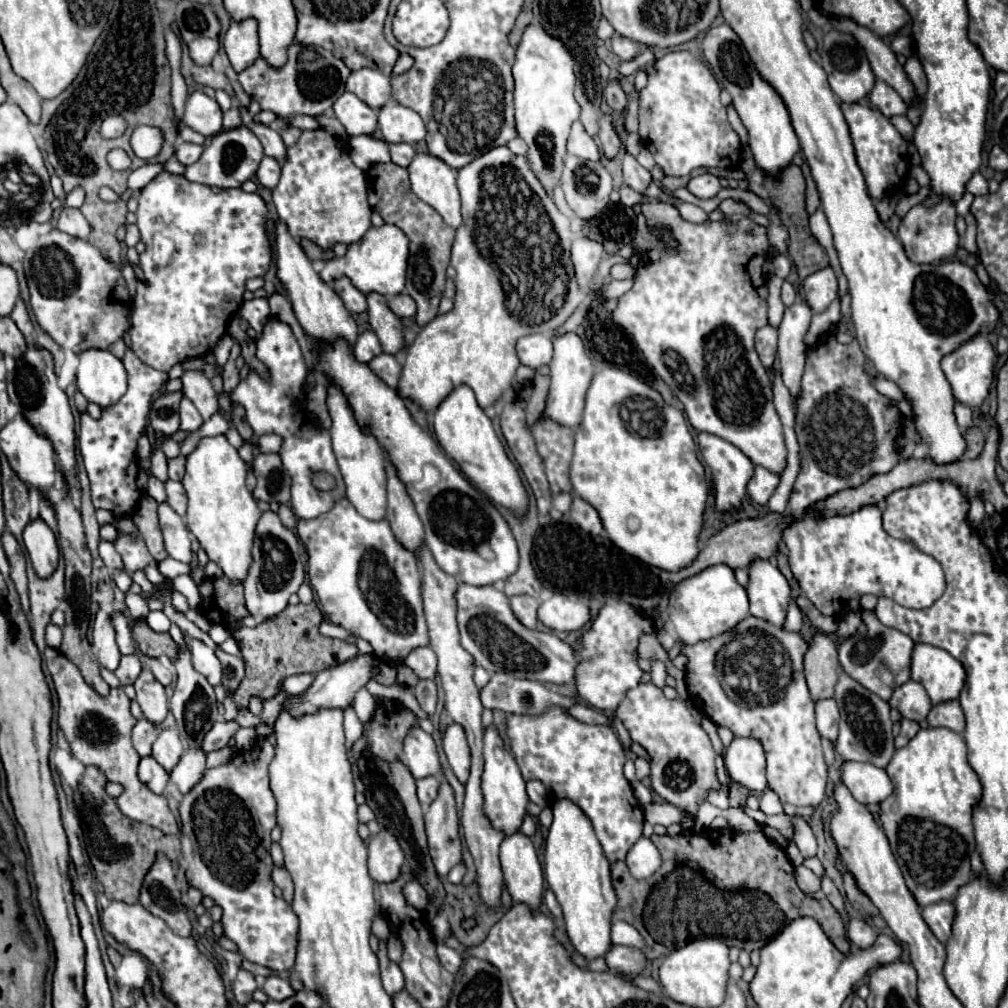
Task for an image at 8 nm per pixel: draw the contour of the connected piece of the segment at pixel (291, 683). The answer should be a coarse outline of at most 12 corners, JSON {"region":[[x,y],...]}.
{"region":[[295,674],[283,682],[289,696],[311,686],[313,674]]}

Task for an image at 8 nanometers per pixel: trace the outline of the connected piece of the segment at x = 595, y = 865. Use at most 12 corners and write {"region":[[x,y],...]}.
{"region":[[555,800],[545,880],[585,960],[611,950],[611,864]]}

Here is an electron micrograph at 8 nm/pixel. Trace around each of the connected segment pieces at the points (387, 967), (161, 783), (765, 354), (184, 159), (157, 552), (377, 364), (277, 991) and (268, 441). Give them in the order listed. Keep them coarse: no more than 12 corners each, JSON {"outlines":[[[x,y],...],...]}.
{"outlines":[[[379,942],[379,968],[383,988],[389,996],[403,990],[403,974],[385,954]],[[141,758],[139,780],[163,794],[169,774],[155,758]],[[769,324],[755,334],[755,348],[765,368],[775,362],[777,328]],[[181,142],[175,156],[183,166],[197,162],[203,146]],[[145,492],[133,522],[156,562],[167,557],[157,502]],[[379,354],[369,368],[397,388],[401,364],[393,354]],[[269,976],[263,992],[271,1000],[287,1000],[295,994],[281,976]],[[279,434],[259,438],[261,452],[277,452],[283,438]]]}

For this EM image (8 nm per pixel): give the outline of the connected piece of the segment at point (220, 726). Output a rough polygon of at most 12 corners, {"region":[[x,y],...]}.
{"region":[[235,720],[215,722],[207,732],[203,750],[213,752],[227,746],[239,730]]}

